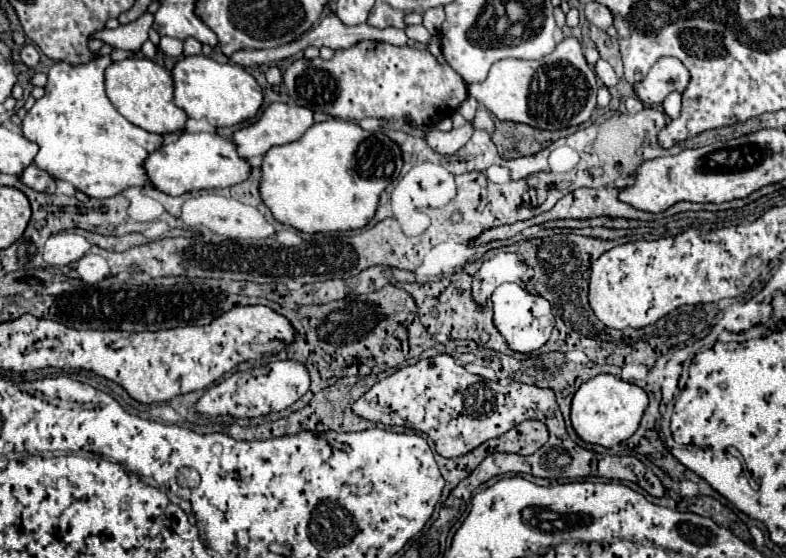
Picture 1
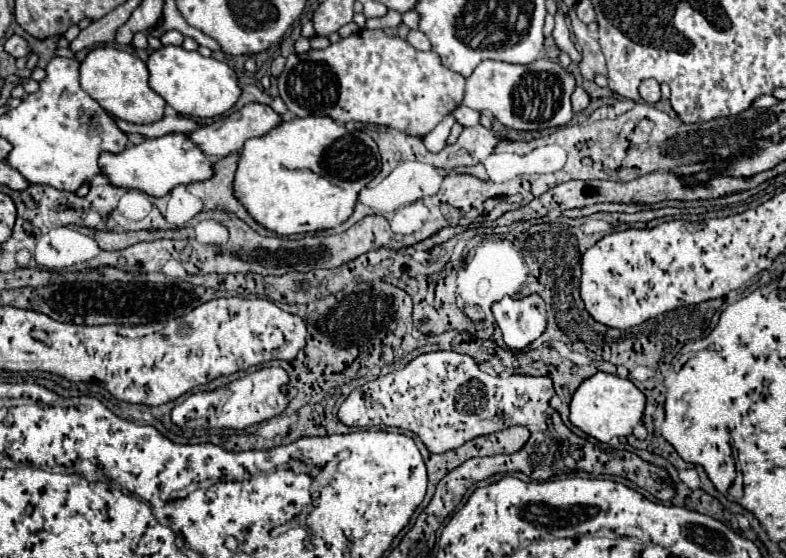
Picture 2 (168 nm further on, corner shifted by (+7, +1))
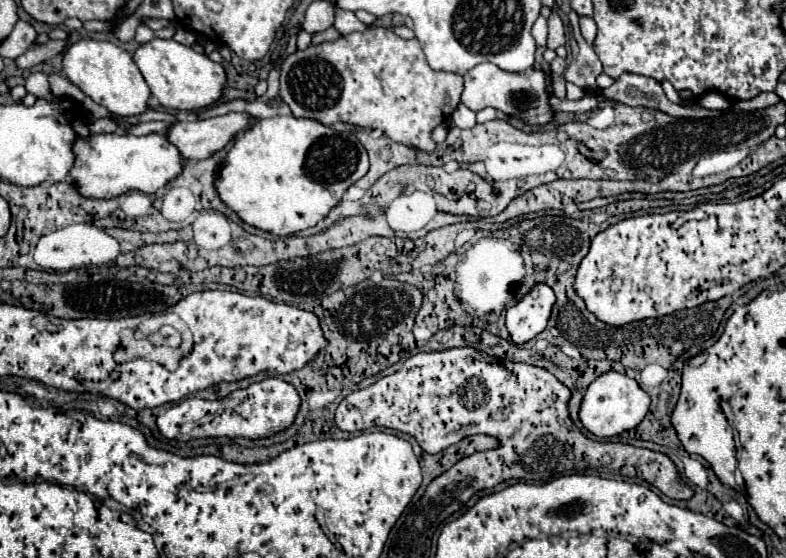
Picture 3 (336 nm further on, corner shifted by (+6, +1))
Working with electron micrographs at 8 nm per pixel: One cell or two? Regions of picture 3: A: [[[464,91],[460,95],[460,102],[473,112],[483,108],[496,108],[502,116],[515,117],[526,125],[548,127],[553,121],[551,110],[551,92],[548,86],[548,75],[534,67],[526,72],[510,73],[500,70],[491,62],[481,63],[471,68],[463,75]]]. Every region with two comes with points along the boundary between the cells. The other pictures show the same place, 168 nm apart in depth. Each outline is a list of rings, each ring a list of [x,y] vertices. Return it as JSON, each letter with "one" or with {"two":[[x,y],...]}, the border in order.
{"A":"one"}

